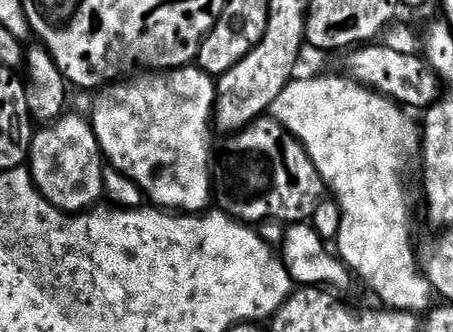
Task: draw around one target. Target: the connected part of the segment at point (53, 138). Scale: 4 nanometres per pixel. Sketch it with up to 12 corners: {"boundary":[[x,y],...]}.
{"boundary":[[63,114],[30,140],[30,176],[61,212],[93,209],[107,169],[93,124]]}

